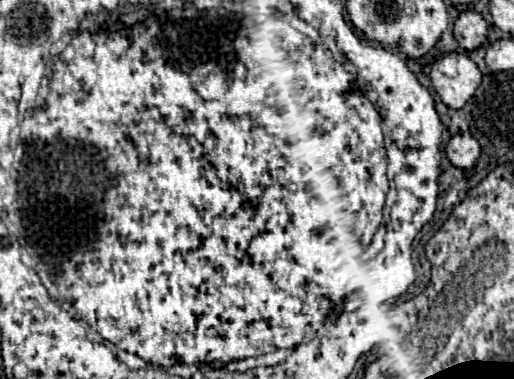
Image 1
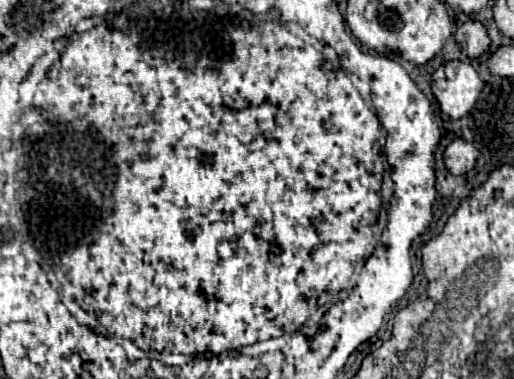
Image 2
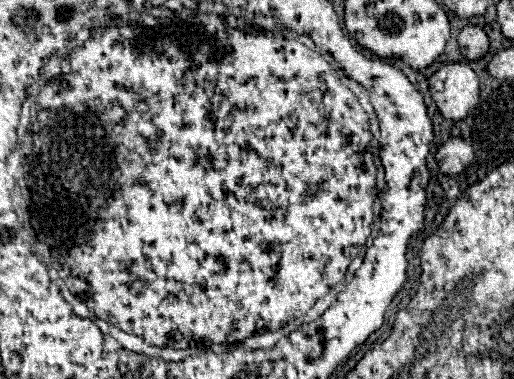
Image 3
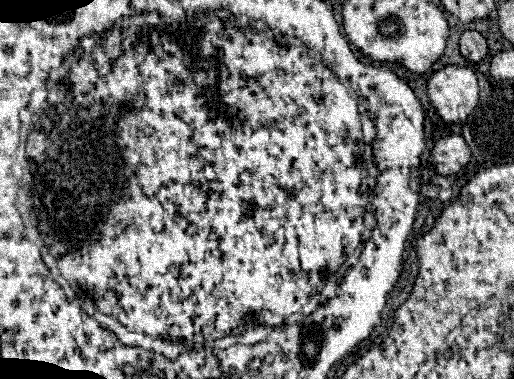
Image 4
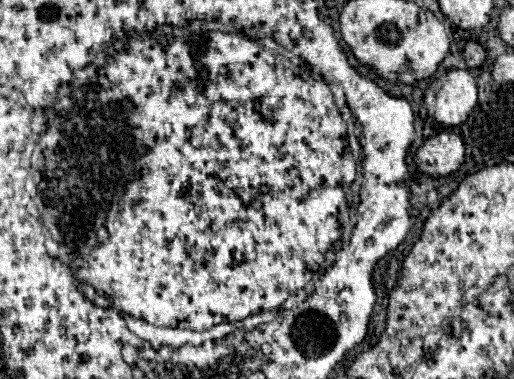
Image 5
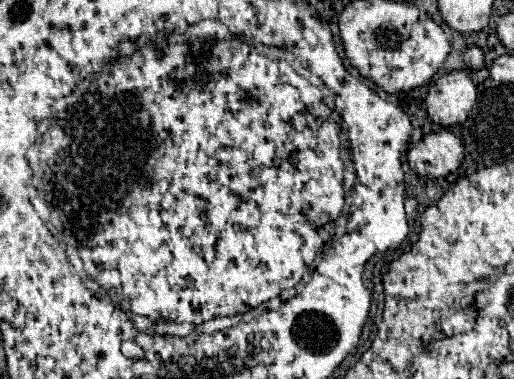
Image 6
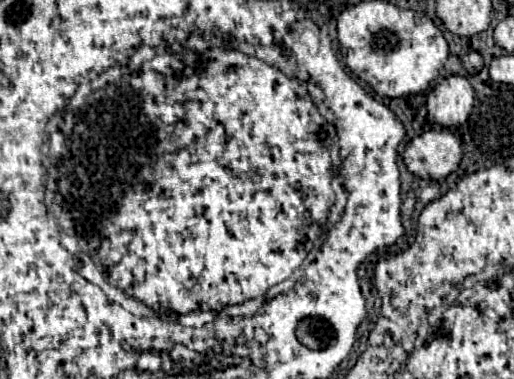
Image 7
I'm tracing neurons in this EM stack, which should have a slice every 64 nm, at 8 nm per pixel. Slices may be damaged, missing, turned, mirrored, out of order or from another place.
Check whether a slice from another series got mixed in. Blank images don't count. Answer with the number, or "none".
none

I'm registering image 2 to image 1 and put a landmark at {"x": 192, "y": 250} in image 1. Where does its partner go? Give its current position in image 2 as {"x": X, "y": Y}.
{"x": 190, "y": 245}

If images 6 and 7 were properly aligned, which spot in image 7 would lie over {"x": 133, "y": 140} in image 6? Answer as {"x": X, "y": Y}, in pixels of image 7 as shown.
{"x": 133, "y": 140}

